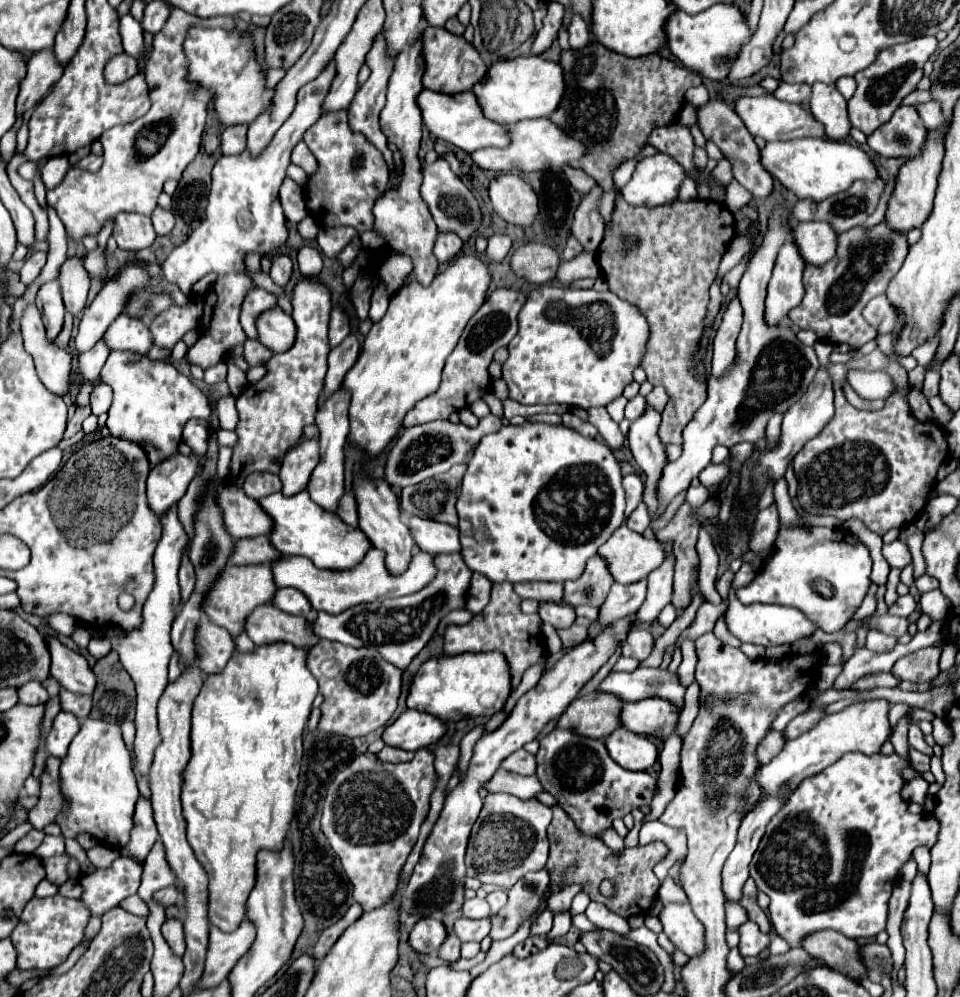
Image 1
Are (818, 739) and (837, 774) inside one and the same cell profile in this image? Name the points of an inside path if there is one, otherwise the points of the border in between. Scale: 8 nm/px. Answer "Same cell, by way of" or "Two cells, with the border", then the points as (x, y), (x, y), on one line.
Two cells, with the border (784, 803), (788, 801), (805, 778), (810, 778), (824, 772), (845, 754), (861, 753), (872, 756), (873, 754), (880, 753)

